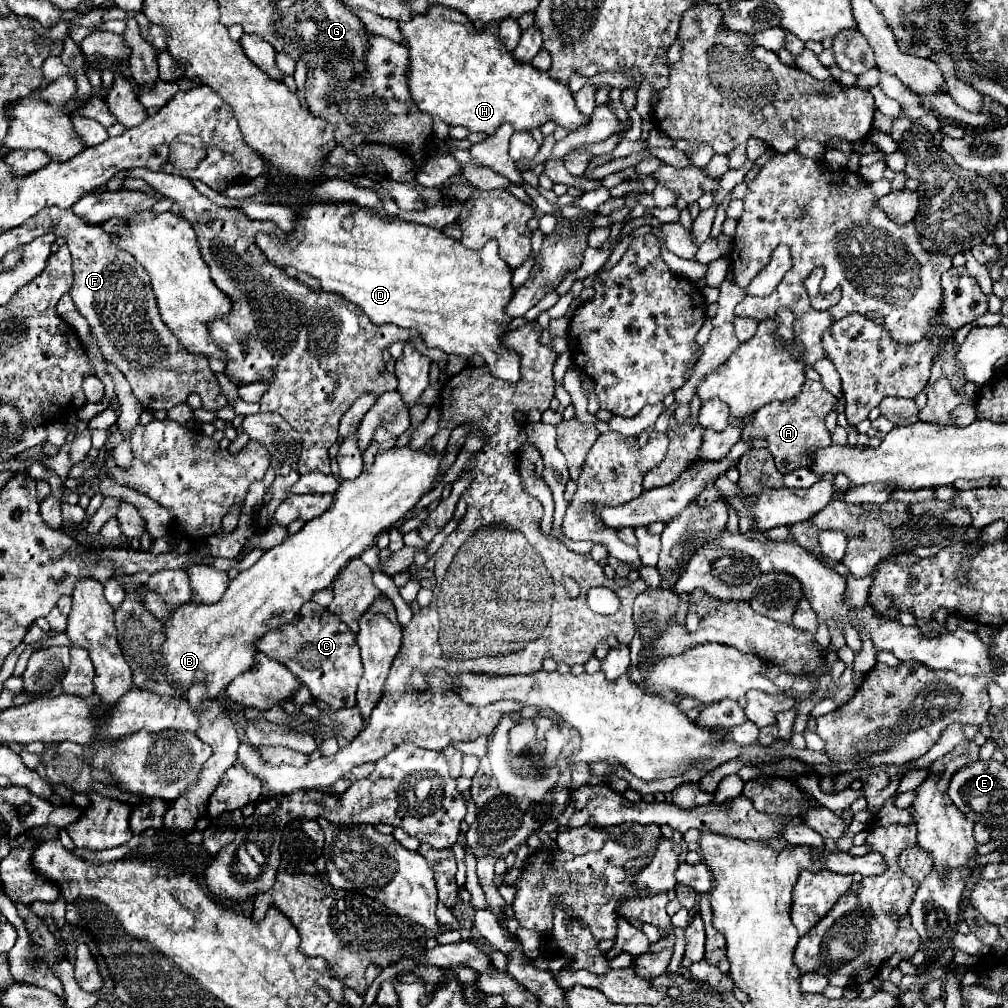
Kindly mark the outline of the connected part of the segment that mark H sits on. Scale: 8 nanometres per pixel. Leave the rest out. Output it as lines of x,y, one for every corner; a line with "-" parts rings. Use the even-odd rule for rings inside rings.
432,6
428,8
428,14
414,14
414,18
410,22
402,22
400,28
404,38
408,40
410,50
410,94
422,112
440,116
446,124
464,126
470,132
486,132
488,136
492,136
502,124
512,124
516,130
530,132
532,128
540,128
542,124
554,120
556,126
578,130
590,120
588,116
578,112
568,84
550,78
548,72
540,72
532,64
518,62
506,50
506,46
498,38
498,24
490,24
490,28
478,32
462,12
444,6

